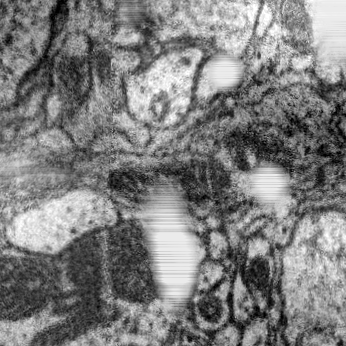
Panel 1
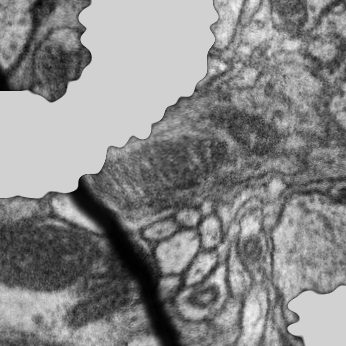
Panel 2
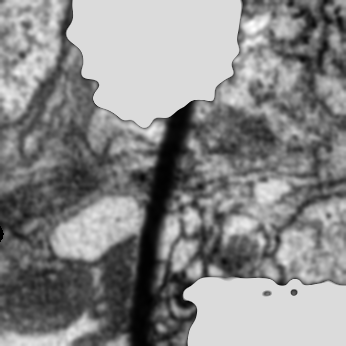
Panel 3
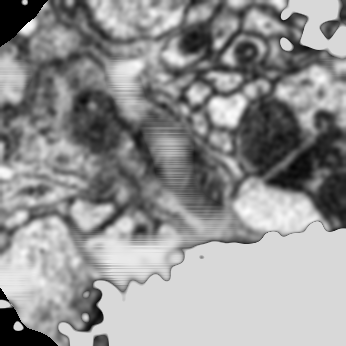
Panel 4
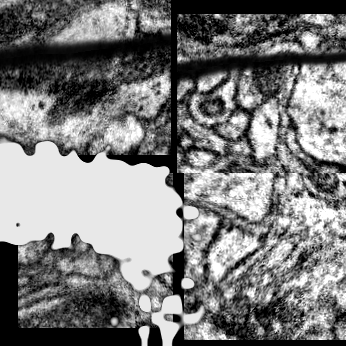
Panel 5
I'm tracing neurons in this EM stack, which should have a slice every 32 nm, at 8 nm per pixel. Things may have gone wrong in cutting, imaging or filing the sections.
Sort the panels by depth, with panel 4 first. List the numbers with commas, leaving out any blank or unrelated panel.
4, 3, 1, 2, 5

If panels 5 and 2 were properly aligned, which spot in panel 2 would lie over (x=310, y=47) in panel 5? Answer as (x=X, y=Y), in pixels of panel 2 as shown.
(x=275, y=192)

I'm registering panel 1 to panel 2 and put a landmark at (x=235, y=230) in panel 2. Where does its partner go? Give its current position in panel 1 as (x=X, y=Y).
(x=243, y=249)

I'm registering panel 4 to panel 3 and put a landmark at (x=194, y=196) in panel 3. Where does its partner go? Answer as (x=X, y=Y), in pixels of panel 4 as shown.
(x=176, y=104)

